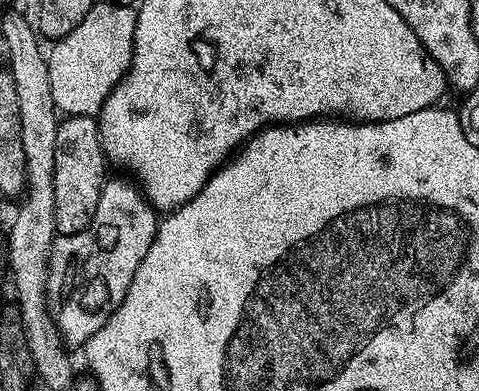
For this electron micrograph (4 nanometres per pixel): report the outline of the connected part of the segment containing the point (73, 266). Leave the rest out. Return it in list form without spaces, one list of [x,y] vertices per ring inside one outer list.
[[[109,179],[99,195],[99,207],[95,207],[95,215],[89,227],[75,235],[58,236],[54,241],[49,256],[47,279],[49,314],[53,316],[53,323],[66,346],[84,346],[91,335],[95,335],[95,331],[99,331],[99,327],[103,327],[107,319],[111,319],[119,303],[123,303],[127,287],[131,287],[131,279],[135,279],[135,271],[139,271],[139,263],[143,263],[143,255],[151,251],[158,224],[159,213],[149,206],[148,199],[131,182]]]

